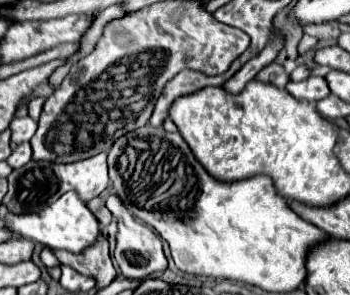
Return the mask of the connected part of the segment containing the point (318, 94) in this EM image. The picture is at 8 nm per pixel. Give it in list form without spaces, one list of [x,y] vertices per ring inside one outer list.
[[[313,75],[309,79],[305,79],[305,81],[299,81],[299,83],[289,81],[285,89],[295,99],[311,101],[311,103],[315,103],[315,101],[319,101],[319,99],[323,99],[323,97],[327,97],[331,93],[329,87],[327,87],[327,81],[323,77],[313,77]]]

